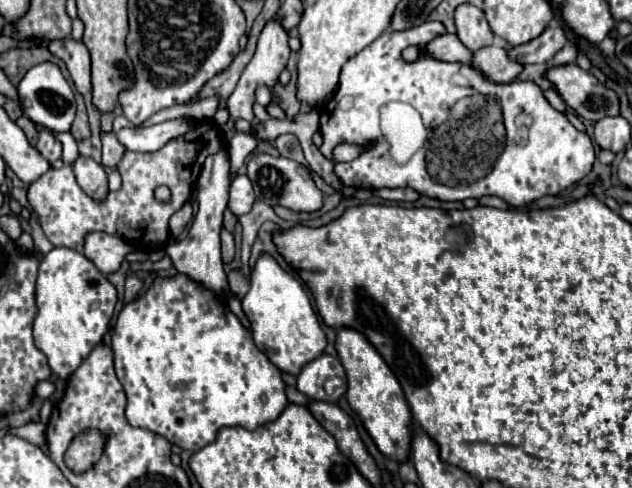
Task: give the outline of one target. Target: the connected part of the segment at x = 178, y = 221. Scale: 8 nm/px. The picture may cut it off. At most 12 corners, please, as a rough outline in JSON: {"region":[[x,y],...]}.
{"region":[[186,202],[170,218],[172,238],[180,238],[190,220],[192,204]]}

